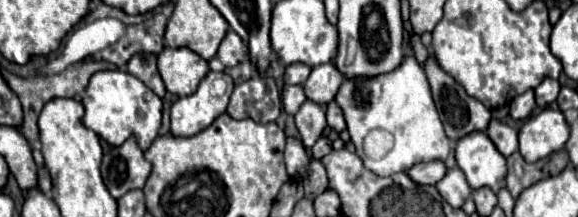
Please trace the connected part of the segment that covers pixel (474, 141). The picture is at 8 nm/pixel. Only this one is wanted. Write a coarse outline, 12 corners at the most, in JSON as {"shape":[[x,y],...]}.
{"shape":[[473,131],[455,145],[471,189],[505,187],[505,157],[487,133]]}

